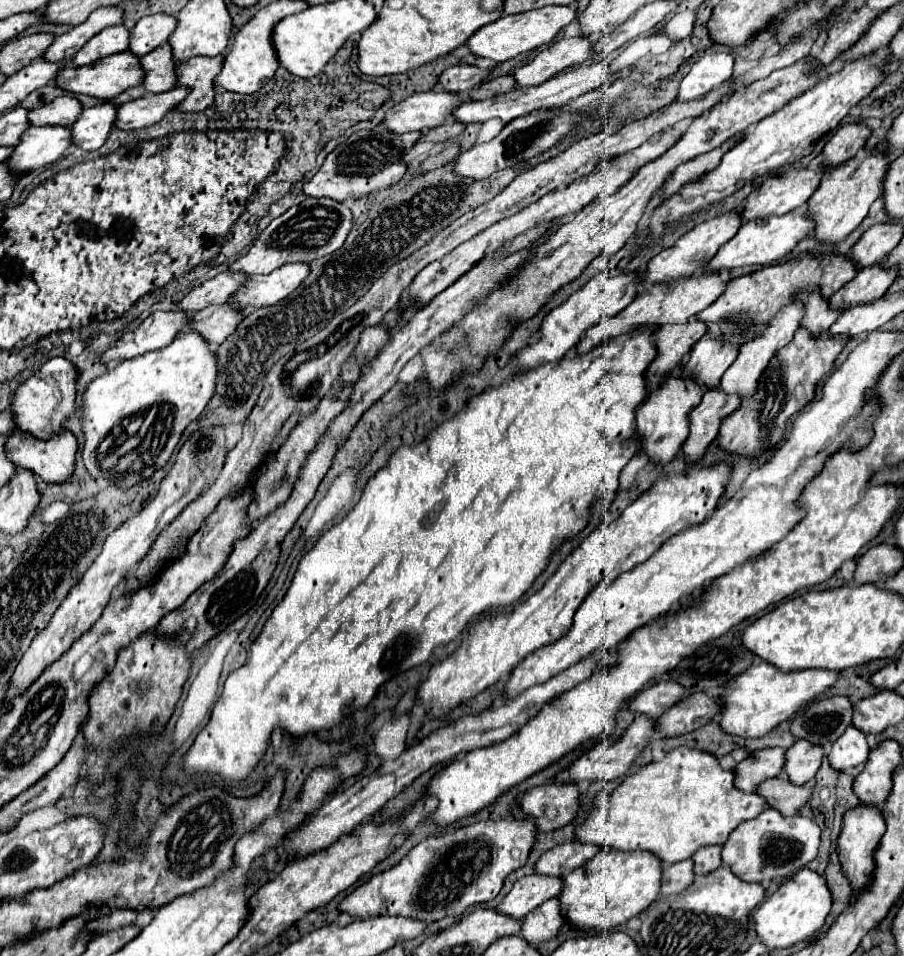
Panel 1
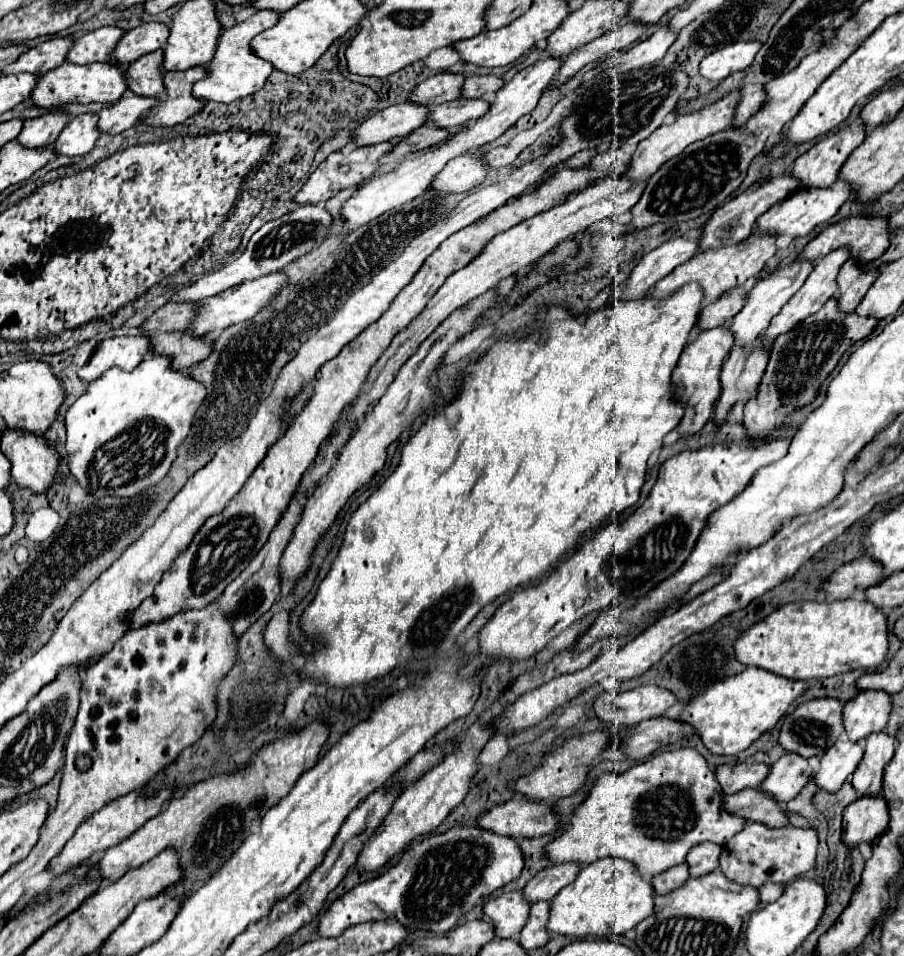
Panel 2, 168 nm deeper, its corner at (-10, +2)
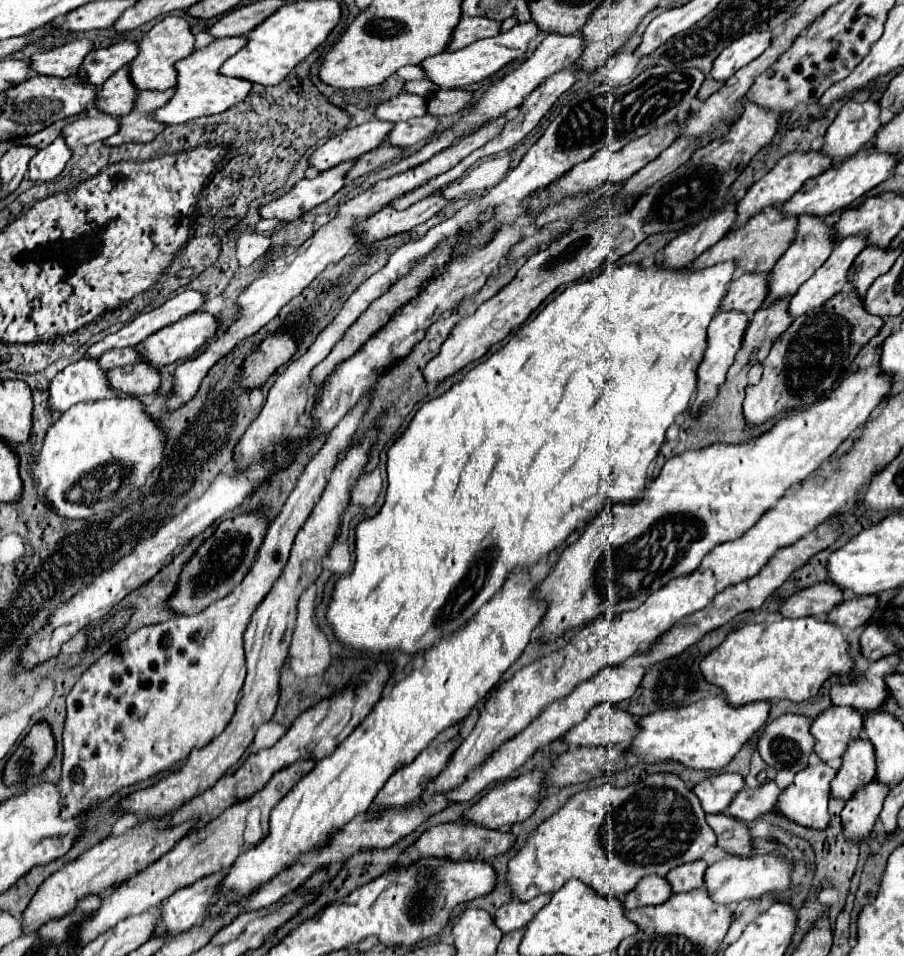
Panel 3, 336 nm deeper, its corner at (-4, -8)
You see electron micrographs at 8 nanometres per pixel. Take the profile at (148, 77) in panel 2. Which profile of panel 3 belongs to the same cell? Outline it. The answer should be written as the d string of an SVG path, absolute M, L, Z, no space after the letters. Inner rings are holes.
M123 67L101 85L97 93L97 107L113 117L123 117L131 113L137 93L139 89L131 87L131 73Z

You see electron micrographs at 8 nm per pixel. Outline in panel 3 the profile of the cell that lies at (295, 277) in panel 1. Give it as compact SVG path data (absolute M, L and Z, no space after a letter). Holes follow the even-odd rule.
M195 311L187 317L183 317L183 321L175 321L175 325L167 325L165 329L159 329L157 333L153 333L151 337L147 337L145 341L141 341L137 345L141 359L149 361L153 365L169 365L181 359L191 359L203 345L207 345L219 331L219 317L207 311Z

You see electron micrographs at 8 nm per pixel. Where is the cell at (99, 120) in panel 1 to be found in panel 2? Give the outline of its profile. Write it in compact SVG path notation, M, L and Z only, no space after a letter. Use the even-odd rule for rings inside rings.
M85 113L79 117L73 117L57 141L53 143L53 149L57 155L67 155L67 157L79 157L85 155L93 149L97 137L101 135L97 131L97 115L95 113Z

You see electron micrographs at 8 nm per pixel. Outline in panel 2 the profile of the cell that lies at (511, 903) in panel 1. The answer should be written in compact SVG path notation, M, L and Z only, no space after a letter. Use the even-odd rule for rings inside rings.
M521 891L503 893L497 899L489 899L483 905L483 915L493 923L495 937L499 939L511 939L521 931L525 923L525 915L529 915L529 907L521 899Z

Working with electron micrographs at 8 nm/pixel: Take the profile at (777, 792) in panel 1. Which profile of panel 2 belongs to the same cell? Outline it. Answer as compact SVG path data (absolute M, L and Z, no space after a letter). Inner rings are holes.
M743 789L735 795L729 795L723 799L723 807L731 815L737 815L745 821L763 823L771 829L787 825L787 817L779 811L777 803L773 803L769 795L761 795L757 789Z

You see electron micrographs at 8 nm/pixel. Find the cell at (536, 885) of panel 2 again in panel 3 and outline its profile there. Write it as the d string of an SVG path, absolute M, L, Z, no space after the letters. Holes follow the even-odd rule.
M545 893L545 895L539 895L539 897L531 899L531 901L511 901L511 903L505 903L495 913L495 923L497 923L497 927L503 933L521 929L535 917L535 913L539 913L539 909L543 905L547 905L549 899L551 899L551 895Z

